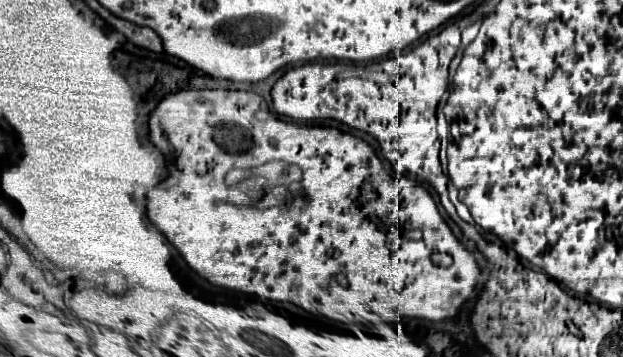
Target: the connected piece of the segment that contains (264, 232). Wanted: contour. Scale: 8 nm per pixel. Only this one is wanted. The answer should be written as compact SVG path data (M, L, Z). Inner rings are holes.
M184 90L184 92L178 92L178 94L168 94L158 104L158 108L152 112L152 116L150 116L150 140L164 154L164 158L168 162L170 176L156 190L152 190L148 194L148 218L168 238L168 242L176 246L176 250L182 254L182 258L188 262L188 266L192 270L196 270L202 278L206 278L208 282L212 282L216 286L240 290L244 294L254 294L254 296L260 296L260 298L266 298L266 300L292 302L292 304L298 304L298 308L302 308L302 310L310 310L310 314L326 316L330 320L344 322L344 324L362 324L362 320L376 324L376 304L382 304L382 306L386 306L390 310L396 310L398 314L410 316L410 318L424 318L424 320L432 320L432 322L440 322L440 320L452 318L452 316L456 316L458 306L462 306L468 300L468 296L472 294L474 286L478 284L480 268L478 268L474 256L468 252L466 246L462 246L454 238L452 230L448 228L448 224L438 214L438 208L436 208L432 196L418 182L406 178L406 190L402 186L400 188L402 198L398 198L398 184L396 184L396 180L386 172L386 168L382 166L382 162L378 160L374 150L362 138L356 138L356 136L350 136L350 134L342 134L340 130L328 128L328 126L306 126L306 124L282 122L278 116L274 116L268 110L264 98L254 94L254 92L238 92L238 90ZM272 160L282 160L282 162L286 162L290 166L298 166L300 172L302 172L302 178L298 182L288 184L286 188L274 188L274 196L278 200L276 206L272 206L268 210L244 210L244 208L248 208L248 206L242 206L242 204L246 204L246 190L226 188L224 186L226 172L232 170L232 168L256 168L256 166L262 166L262 164L272 162ZM366 178L372 180L372 186L376 188L376 192L380 196L378 196L378 200L368 202L364 208L354 208L354 200L362 196L362 188L360 186L362 186L362 182Z

